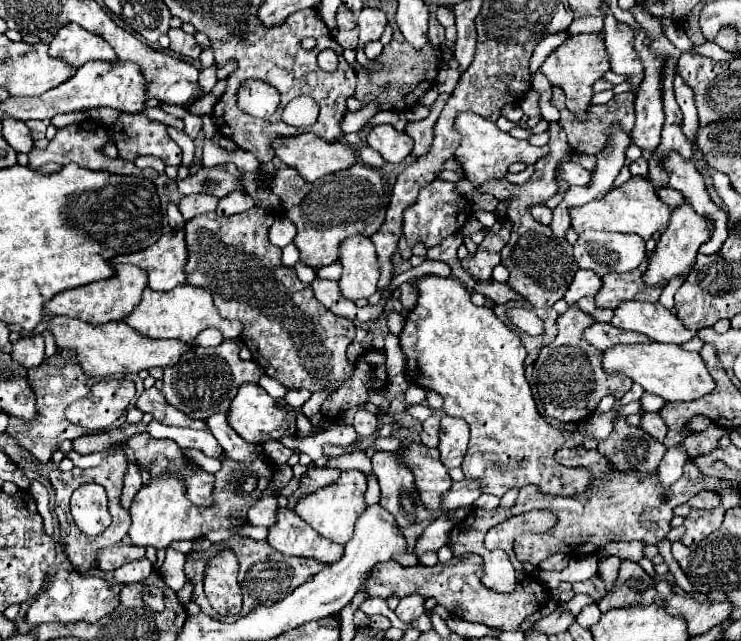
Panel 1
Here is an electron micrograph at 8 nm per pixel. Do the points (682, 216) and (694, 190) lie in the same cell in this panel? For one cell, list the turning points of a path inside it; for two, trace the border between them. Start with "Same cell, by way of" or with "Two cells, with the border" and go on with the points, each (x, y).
Two cells, with the border (685, 203), (689, 204), (699, 215), (706, 217), (711, 222), (711, 238), (707, 242), (702, 244), (701, 247), (699, 247), (698, 253)

